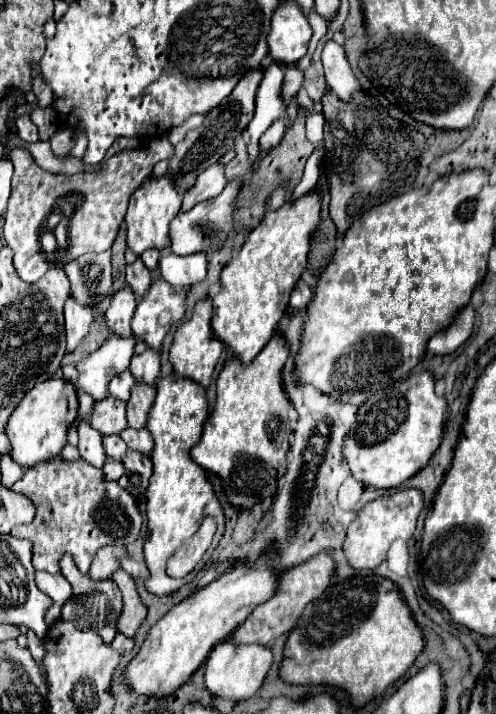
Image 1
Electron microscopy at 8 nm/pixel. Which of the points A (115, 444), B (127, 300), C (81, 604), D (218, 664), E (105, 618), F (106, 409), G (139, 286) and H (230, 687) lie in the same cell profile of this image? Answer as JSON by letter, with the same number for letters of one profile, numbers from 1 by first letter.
{"A":1,"B":2,"C":3,"D":4,"E":3,"F":5,"G":6,"H":4}

